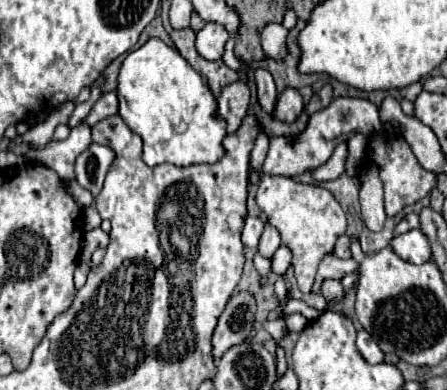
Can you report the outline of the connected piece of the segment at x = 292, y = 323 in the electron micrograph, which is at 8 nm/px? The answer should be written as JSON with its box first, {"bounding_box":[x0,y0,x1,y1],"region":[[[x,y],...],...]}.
{"bounding_box":[285,313,307,333],"region":[[[291,313],[291,315],[285,317],[285,325],[287,325],[287,329],[289,329],[291,333],[299,333],[299,331],[305,329],[307,319],[305,319],[301,313]]]}

